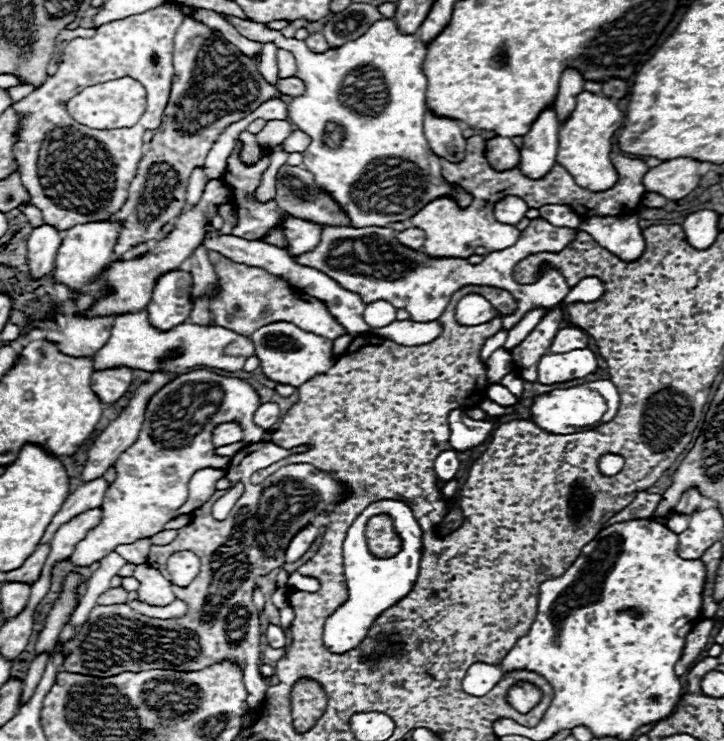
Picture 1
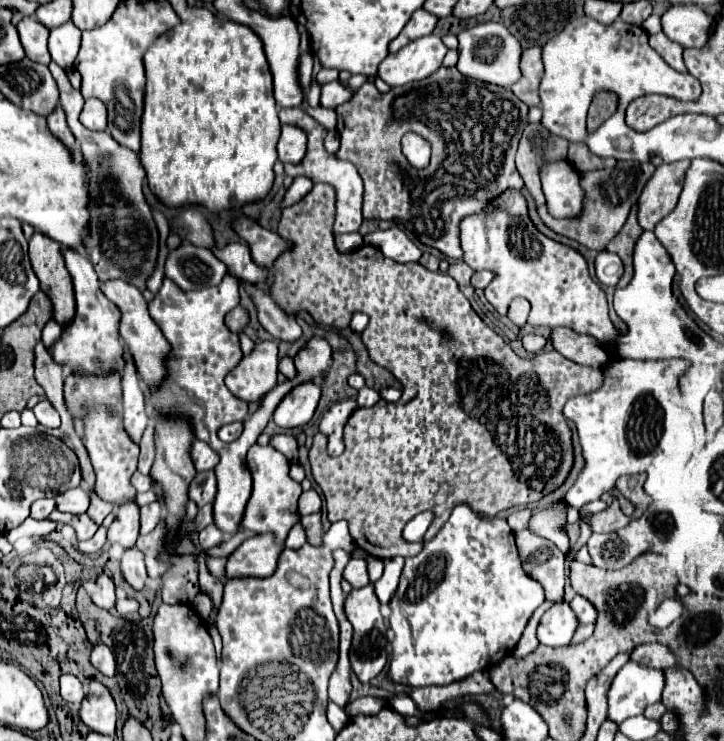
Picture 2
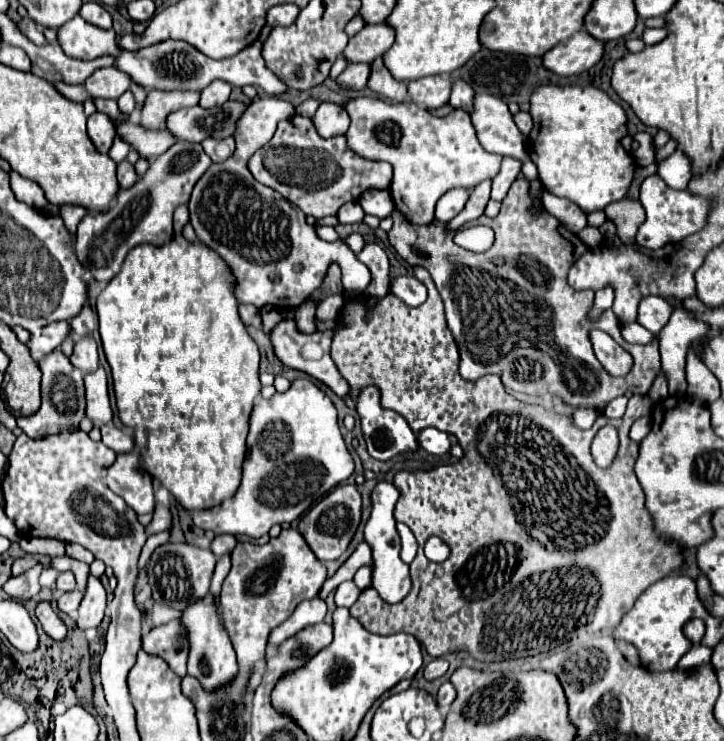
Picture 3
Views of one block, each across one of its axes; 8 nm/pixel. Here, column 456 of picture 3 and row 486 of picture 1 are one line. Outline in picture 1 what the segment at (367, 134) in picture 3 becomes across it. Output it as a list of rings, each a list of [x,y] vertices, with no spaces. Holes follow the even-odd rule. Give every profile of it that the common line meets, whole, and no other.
[[[192,370],[188,374],[180,374],[174,378],[154,400],[150,400],[150,408],[146,408],[146,420],[142,422],[142,432],[138,440],[122,452],[122,458],[114,464],[116,480],[110,484],[104,502],[102,502],[102,520],[98,528],[94,528],[82,542],[76,544],[72,562],[76,566],[88,566],[92,562],[102,560],[120,544],[132,544],[142,538],[150,538],[164,530],[164,524],[174,518],[176,510],[188,500],[188,480],[200,468],[227,468],[232,457],[221,457],[214,453],[212,446],[212,430],[224,422],[238,422],[244,431],[243,441],[249,444],[262,440],[264,430],[254,424],[254,412],[260,408],[262,400],[258,392],[242,378],[228,378],[214,374],[210,370]]]

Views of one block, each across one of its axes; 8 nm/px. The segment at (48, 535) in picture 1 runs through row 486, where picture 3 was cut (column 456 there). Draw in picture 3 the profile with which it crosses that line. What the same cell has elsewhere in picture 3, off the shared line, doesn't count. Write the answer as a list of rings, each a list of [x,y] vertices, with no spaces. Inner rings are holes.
[[[456,78],[452,82],[452,94],[450,94],[450,100],[448,104],[454,106],[454,108],[462,108],[466,112],[472,110],[472,98],[474,98],[474,90],[470,84],[466,84],[464,80]]]

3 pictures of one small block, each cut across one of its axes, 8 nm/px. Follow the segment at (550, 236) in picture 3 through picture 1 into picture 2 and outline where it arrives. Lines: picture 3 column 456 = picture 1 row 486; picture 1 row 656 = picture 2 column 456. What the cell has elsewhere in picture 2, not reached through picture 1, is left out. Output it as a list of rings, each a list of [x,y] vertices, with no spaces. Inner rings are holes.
[[[442,66],[432,74],[432,78],[410,82],[398,88],[388,90],[386,94],[378,92],[372,82],[362,84],[348,102],[336,108],[338,114],[338,134],[340,148],[336,158],[352,162],[362,180],[364,180],[364,218],[372,220],[394,220],[402,222],[406,230],[410,230],[422,244],[432,246],[446,254],[448,258],[460,260],[460,218],[482,210],[496,194],[502,194],[508,188],[522,190],[524,182],[516,170],[514,156],[518,148],[518,140],[522,130],[528,124],[528,106],[520,102],[510,90],[478,84],[466,76],[462,76],[456,66]],[[414,132],[420,134],[432,146],[430,166],[416,170],[410,166],[406,156],[402,154],[402,136]],[[470,132],[484,132],[480,142],[474,144]]]

